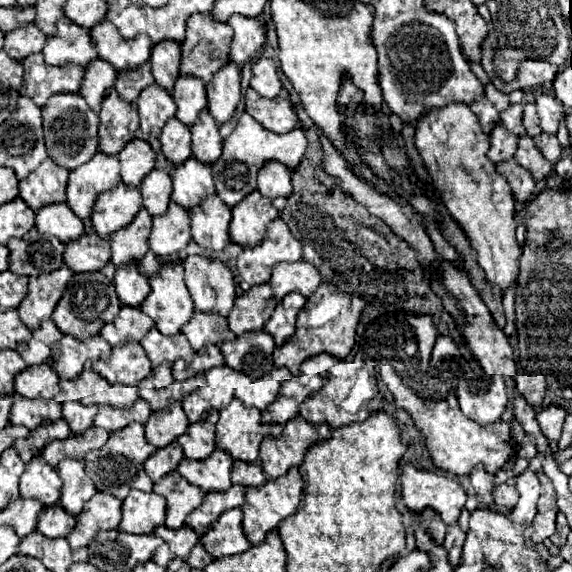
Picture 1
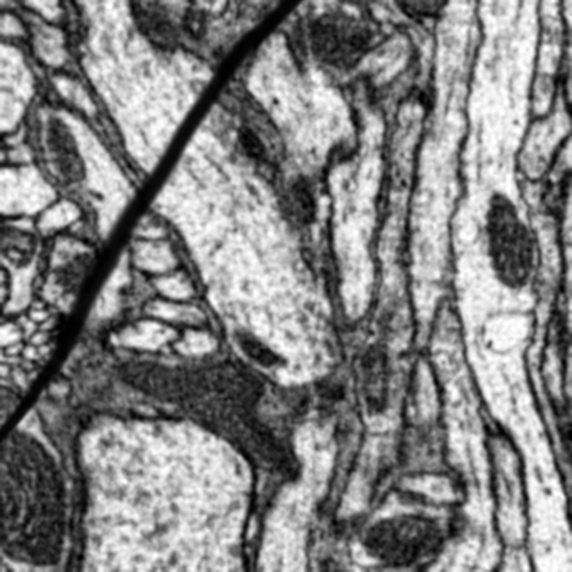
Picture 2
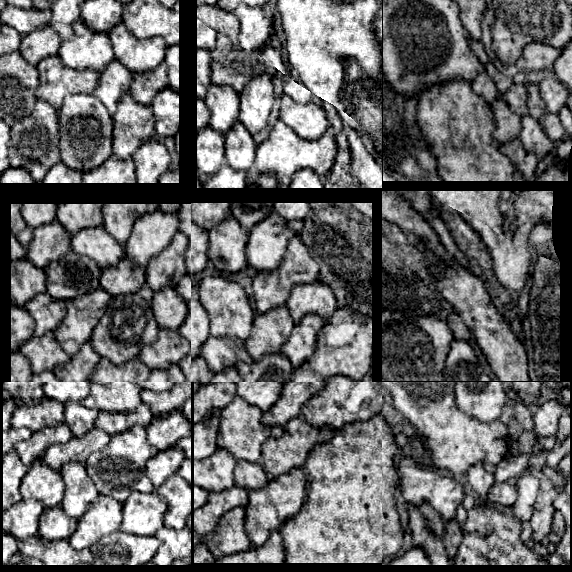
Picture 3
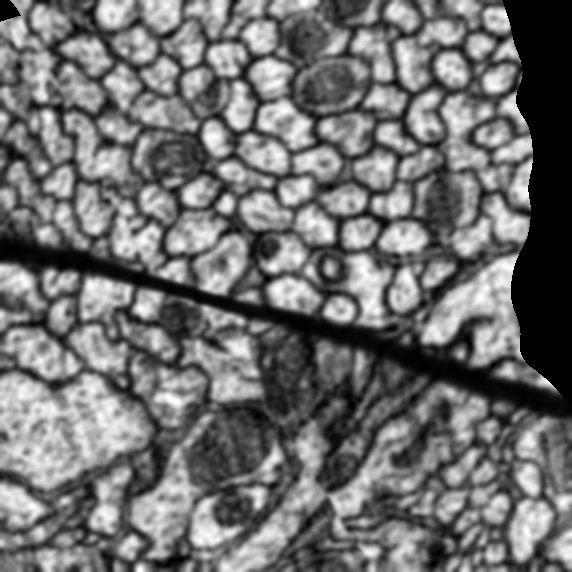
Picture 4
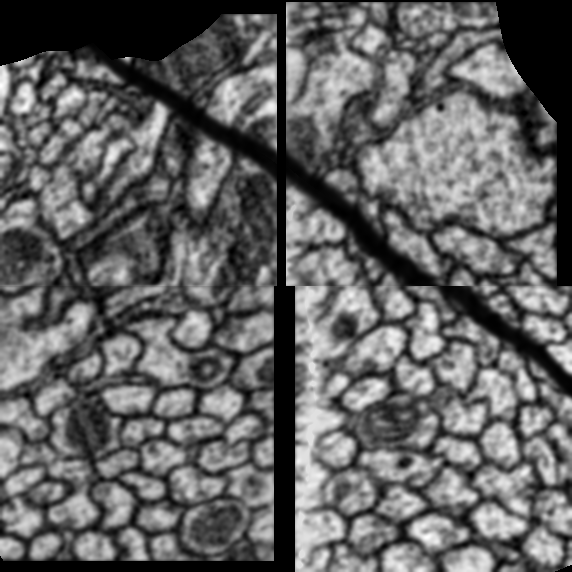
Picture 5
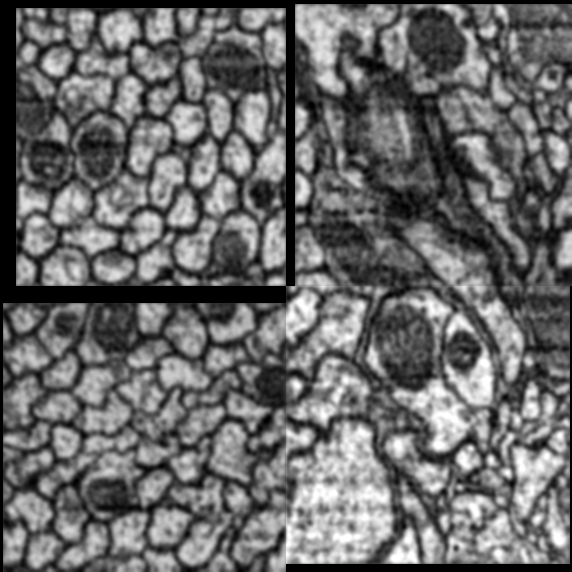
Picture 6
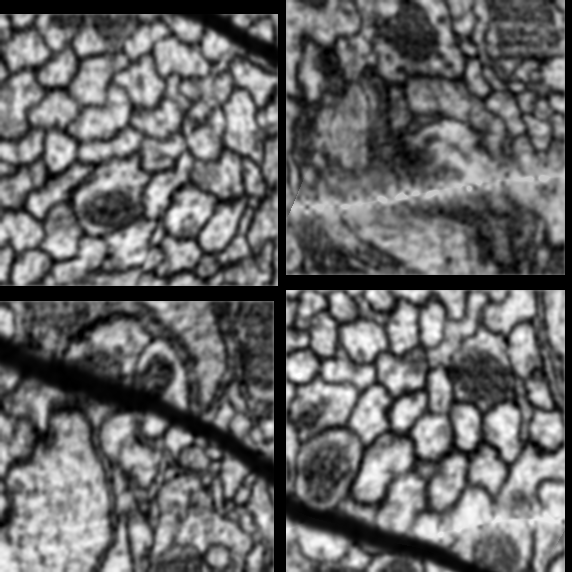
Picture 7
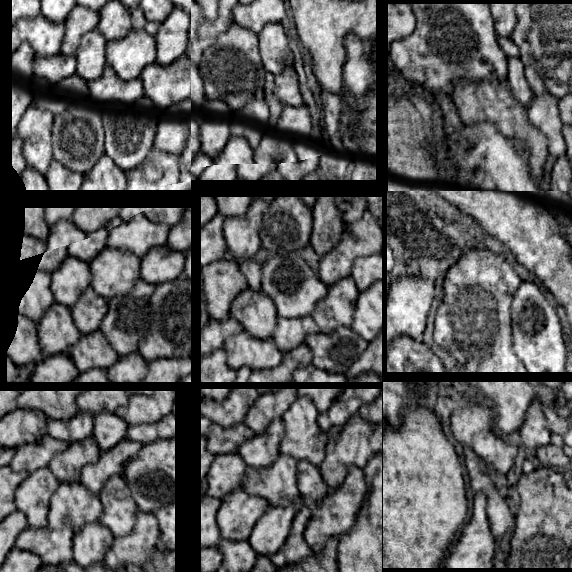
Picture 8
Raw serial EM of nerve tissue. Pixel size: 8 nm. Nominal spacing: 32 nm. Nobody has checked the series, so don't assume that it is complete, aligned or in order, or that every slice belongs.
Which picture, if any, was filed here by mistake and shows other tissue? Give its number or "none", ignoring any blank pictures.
2

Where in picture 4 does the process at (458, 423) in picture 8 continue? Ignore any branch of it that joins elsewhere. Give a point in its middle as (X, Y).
(109, 488)

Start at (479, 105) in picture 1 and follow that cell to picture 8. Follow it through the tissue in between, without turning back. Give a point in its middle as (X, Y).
(520, 87)

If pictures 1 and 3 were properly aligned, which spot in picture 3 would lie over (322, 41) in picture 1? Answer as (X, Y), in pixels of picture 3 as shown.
(329, 30)

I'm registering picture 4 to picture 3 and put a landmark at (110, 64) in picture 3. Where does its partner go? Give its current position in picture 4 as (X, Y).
(407, 90)

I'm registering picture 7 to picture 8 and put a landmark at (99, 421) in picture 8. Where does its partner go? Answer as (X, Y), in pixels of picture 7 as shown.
(49, 142)

